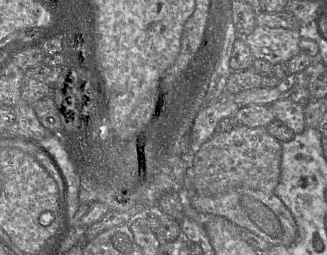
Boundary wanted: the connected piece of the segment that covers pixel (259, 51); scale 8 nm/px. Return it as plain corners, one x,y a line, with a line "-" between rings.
256,25
244,40
254,59
263,59
271,65
286,63
300,53
299,42
304,30

